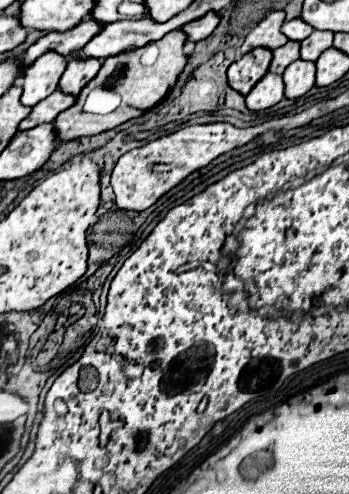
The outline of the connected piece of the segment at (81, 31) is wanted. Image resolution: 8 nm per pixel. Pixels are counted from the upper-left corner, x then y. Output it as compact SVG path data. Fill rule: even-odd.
M86 18L72 30L48 32L46 36L42 36L38 42L34 42L26 50L26 54L22 56L20 62L22 62L22 66L28 66L48 50L54 50L62 56L70 56L70 52L78 52L78 48L82 48L82 44L86 44L86 40L90 40L90 36L94 36L94 32L98 32L98 28L102 28L102 24L94 24L94 20Z

